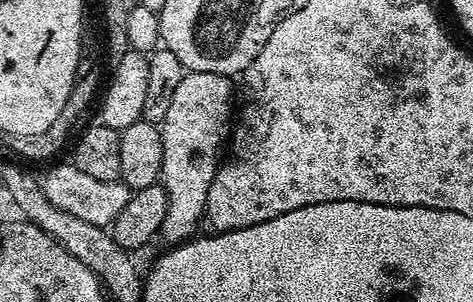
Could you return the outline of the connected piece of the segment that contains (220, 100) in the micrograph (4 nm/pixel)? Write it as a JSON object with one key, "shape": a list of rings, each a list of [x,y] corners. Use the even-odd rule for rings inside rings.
{"shape":[[[197,70],[185,73],[170,100],[166,116],[158,123],[164,149],[159,185],[164,187],[168,197],[166,220],[162,220],[159,237],[165,238],[168,244],[188,241],[205,217],[206,196],[222,165],[222,151],[230,134],[228,113],[232,110],[232,82],[226,74]]]}

